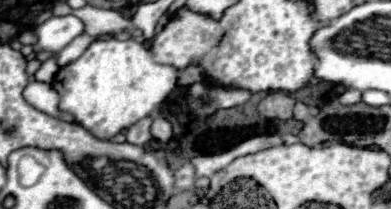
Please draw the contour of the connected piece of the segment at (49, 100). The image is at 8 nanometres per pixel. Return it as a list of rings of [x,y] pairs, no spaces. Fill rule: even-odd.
[[[32,80],[26,90],[24,90],[24,98],[38,110],[54,116],[54,118],[62,118],[66,122],[74,122],[74,118],[66,112],[60,112],[58,108],[58,92],[54,92],[54,88],[50,84],[44,82],[36,82]]]

